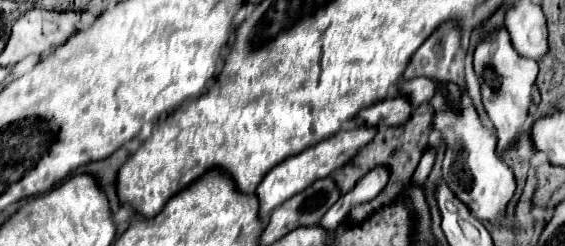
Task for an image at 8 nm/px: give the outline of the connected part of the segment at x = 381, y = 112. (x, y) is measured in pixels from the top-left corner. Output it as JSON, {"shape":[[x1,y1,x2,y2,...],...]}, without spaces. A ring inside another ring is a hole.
{"shape":[[397,96,393,100,383,100,371,108,365,108,359,112,359,120,363,124,375,124,375,126,399,126,409,120,411,114,411,102,405,96]]}

